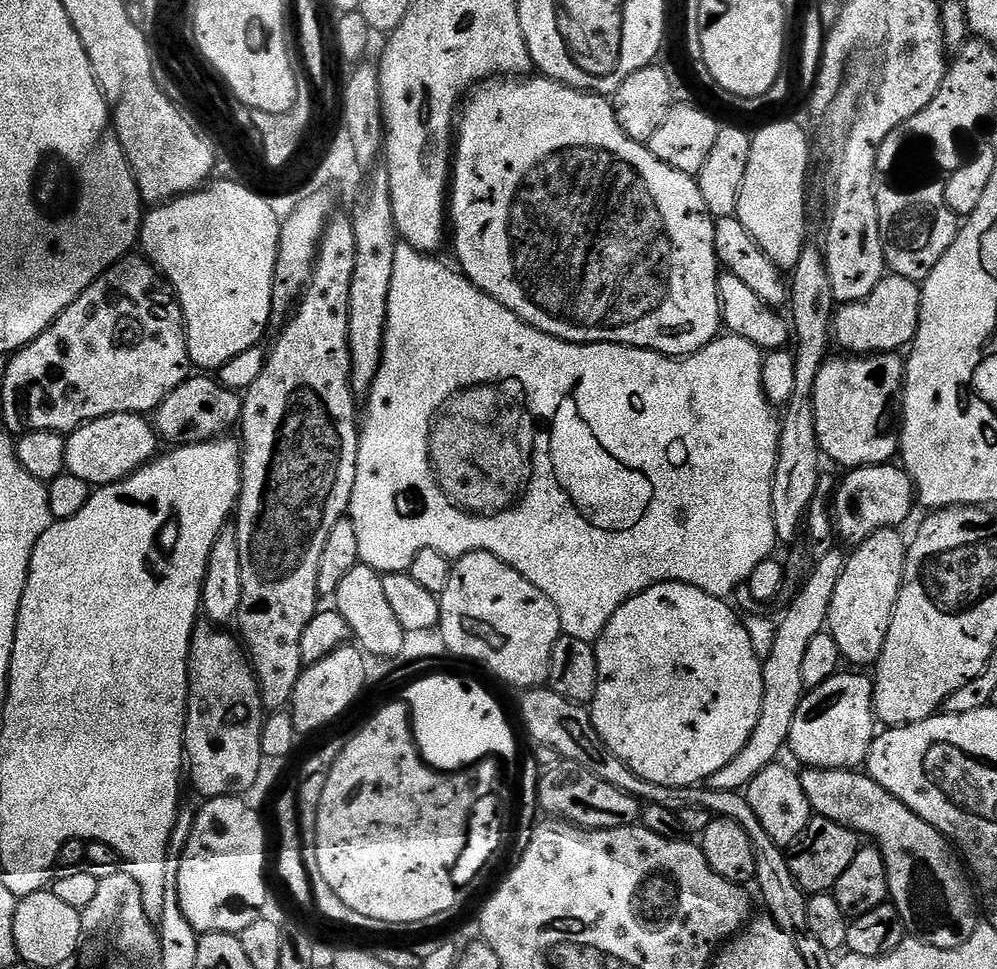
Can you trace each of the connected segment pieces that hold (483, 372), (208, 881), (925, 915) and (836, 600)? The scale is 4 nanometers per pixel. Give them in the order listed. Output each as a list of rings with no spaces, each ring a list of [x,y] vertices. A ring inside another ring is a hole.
[[[400,242],[397,243],[394,250],[394,278],[390,278],[388,321],[384,327],[384,353],[380,355],[380,365],[372,382],[372,388],[366,393],[368,409],[365,412],[363,409],[362,412],[358,462],[356,463],[356,477],[354,478],[354,490],[350,505],[350,518],[354,522],[354,531],[358,533],[358,554],[361,564],[368,565],[375,572],[387,574],[408,572],[414,558],[423,548],[438,550],[438,554],[442,554],[449,562],[459,560],[467,552],[489,552],[502,562],[506,562],[514,570],[518,570],[518,574],[522,574],[522,578],[526,578],[534,586],[538,586],[538,590],[542,590],[542,594],[546,594],[546,598],[550,598],[550,602],[554,602],[554,606],[560,612],[560,630],[563,635],[595,642],[600,639],[602,630],[606,626],[606,622],[610,622],[614,610],[618,610],[618,606],[622,606],[632,596],[646,591],[651,584],[662,584],[665,580],[677,580],[683,584],[706,590],[706,594],[711,596],[728,598],[744,581],[747,581],[758,562],[775,553],[772,551],[778,547],[778,541],[774,530],[772,479],[776,469],[776,451],[780,445],[780,420],[777,409],[764,392],[762,370],[764,369],[765,357],[762,355],[762,350],[758,346],[754,346],[754,342],[741,336],[721,334],[709,342],[701,352],[694,352],[683,358],[663,356],[661,352],[651,352],[649,348],[632,348],[628,344],[571,344],[568,340],[560,340],[556,336],[538,330],[533,324],[525,324],[521,316],[515,316],[509,308],[499,304],[492,296],[487,296],[478,285],[472,283],[455,267],[452,267],[453,269],[447,268],[442,261],[436,259],[440,258],[433,258],[427,252],[419,252],[413,244]]]
[[[238,794],[209,797],[197,809],[191,838],[180,854],[178,876],[174,886],[179,894],[180,909],[196,928],[197,933],[231,932],[239,934],[250,926],[254,914],[268,900],[266,882],[266,834],[261,816]]]
[[[805,767],[800,772],[800,781],[802,790],[806,790],[806,798],[815,815],[824,816],[835,824],[851,828],[857,834],[863,834],[865,837],[866,835],[873,836],[876,839],[873,840],[875,847],[879,848],[880,853],[884,855],[884,865],[888,871],[888,894],[891,903],[904,924],[909,929],[916,928],[915,935],[922,938],[923,943],[932,944],[942,951],[950,951],[969,940],[978,927],[978,921],[976,921],[978,904],[977,901],[976,904],[972,901],[974,888],[970,883],[969,873],[948,837],[943,836],[930,822],[923,820],[899,797],[888,792],[883,785],[863,771],[851,768]]]
[[[895,527],[879,528],[851,549],[844,569],[838,578],[833,600],[830,602],[827,627],[845,661],[852,664],[875,665],[879,660],[886,634],[892,625],[892,615],[904,577],[906,540]]]

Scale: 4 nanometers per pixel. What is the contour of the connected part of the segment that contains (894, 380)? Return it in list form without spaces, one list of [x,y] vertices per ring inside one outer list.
[[[878,352],[856,354],[844,359],[848,360],[829,359],[814,382],[812,401],[820,451],[827,459],[829,456],[834,463],[841,464],[844,470],[864,468],[867,464],[887,464],[900,450],[898,412],[892,407],[895,404],[897,407],[898,397],[904,387],[905,357],[896,352]]]

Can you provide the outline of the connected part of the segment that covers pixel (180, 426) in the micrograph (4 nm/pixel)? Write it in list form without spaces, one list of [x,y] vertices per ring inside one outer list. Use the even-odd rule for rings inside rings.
[[[192,374],[187,380],[183,380],[176,389],[167,396],[154,410],[154,427],[161,441],[169,440],[169,445],[195,444],[201,440],[212,440],[217,434],[224,434],[228,427],[239,425],[242,411],[242,396],[239,391],[233,390],[221,384],[219,379],[212,380],[208,374]]]

